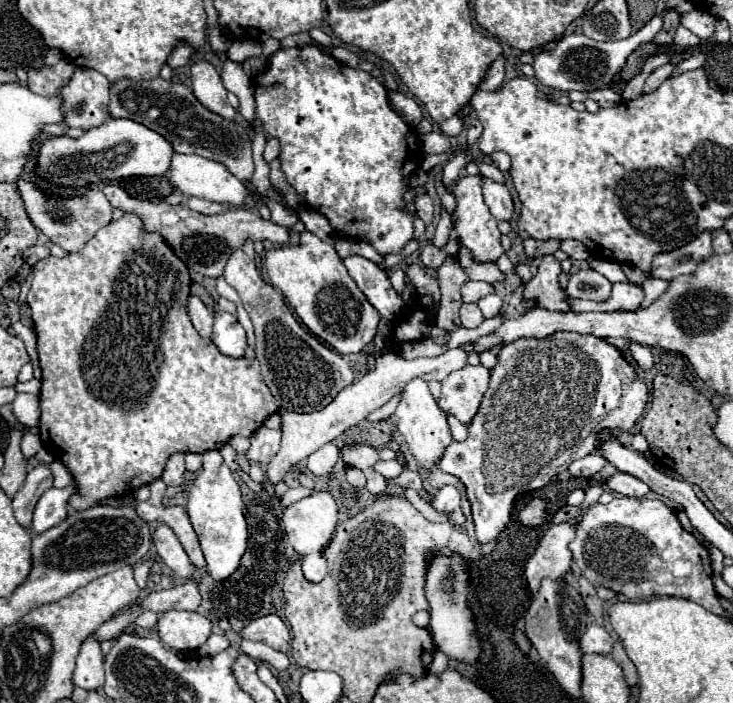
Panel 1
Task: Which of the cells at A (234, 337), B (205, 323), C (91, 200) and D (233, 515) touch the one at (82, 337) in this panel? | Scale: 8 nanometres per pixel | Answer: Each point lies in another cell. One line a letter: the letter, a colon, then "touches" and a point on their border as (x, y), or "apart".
A: touches (222, 352)
B: touches (192, 322)
C: touches (90, 238)
D: touches (209, 449)

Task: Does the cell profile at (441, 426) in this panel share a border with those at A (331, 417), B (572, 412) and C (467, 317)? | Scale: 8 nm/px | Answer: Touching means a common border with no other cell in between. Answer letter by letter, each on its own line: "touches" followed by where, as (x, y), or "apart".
A: touches (412, 380)
B: touches (444, 452)
C: apart

